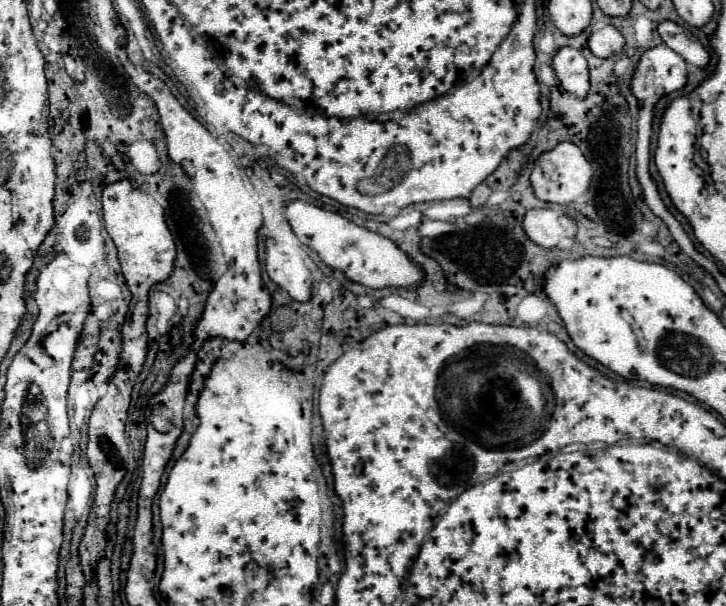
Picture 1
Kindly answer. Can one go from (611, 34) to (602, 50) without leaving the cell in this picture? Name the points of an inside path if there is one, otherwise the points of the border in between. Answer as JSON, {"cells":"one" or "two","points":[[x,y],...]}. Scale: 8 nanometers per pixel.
{"cells":"one","points":[[607,42]]}

